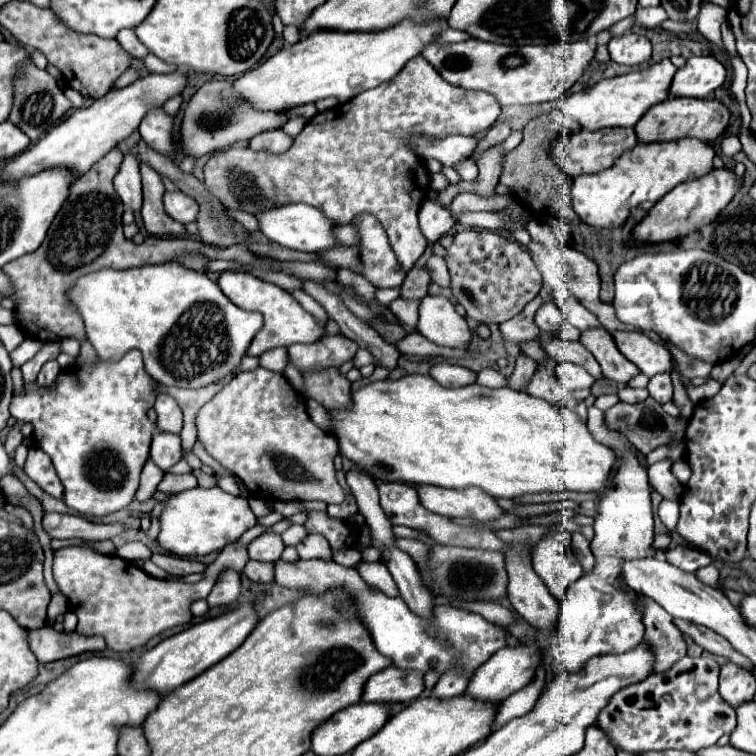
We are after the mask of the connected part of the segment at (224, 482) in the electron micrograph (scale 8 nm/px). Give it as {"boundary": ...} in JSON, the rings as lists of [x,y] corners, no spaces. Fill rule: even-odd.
{"boundary":[[[215,474],[215,478],[217,478],[217,486],[221,490],[225,490],[227,494],[239,496],[239,486],[237,486],[237,482],[235,482],[233,476],[229,476],[229,474]]]}

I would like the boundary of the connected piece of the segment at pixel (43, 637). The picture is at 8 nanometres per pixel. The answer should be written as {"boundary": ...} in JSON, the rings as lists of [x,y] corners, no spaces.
{"boundary":[[[51,626],[29,630],[29,646],[39,662],[55,662],[61,658],[77,656],[81,652],[105,650],[101,636],[81,636],[77,632],[57,632]]]}

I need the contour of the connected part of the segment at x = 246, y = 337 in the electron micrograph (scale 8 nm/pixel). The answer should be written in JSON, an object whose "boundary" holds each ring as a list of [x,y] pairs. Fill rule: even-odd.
{"boundary":[[[177,262],[127,270],[101,268],[81,276],[67,292],[67,302],[81,314],[87,338],[99,358],[121,358],[127,350],[137,348],[143,354],[147,374],[163,386],[177,388],[201,388],[231,374],[263,324],[261,314],[239,310],[207,274],[189,270]]]}

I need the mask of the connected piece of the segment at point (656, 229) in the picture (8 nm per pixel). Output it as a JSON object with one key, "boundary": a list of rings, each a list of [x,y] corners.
{"boundary":[[[715,168],[709,174],[705,174],[705,178],[683,182],[651,208],[651,212],[635,226],[633,238],[637,242],[665,242],[685,238],[693,234],[699,226],[711,222],[733,200],[741,184],[741,178],[737,178],[735,172],[729,168]]]}

